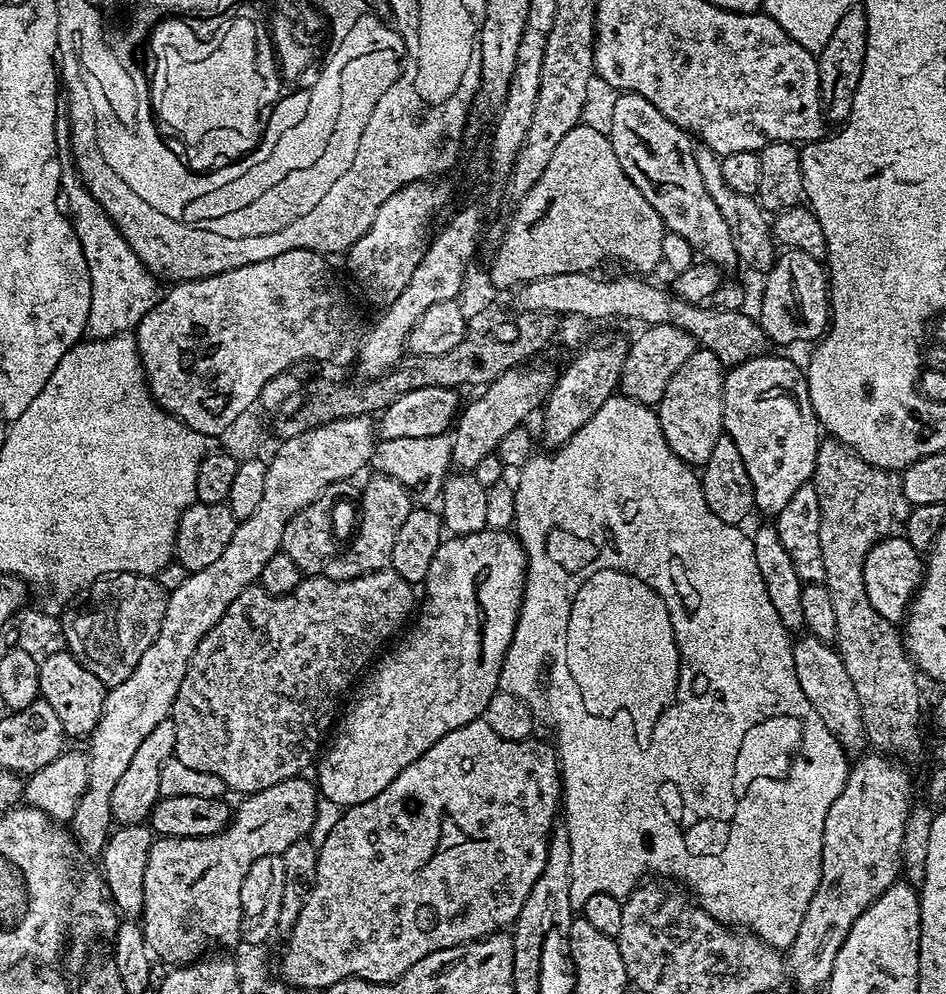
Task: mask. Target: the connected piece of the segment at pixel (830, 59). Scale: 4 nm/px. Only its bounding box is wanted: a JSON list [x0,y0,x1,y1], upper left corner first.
[818,6,868,126]

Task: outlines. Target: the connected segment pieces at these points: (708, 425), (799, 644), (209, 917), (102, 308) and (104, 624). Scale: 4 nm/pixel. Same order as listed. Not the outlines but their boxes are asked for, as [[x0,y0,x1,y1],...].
[[658,347,726,466],[792,634,866,754],[142,778,318,966],[60,170,157,339],[62,572,166,686]]

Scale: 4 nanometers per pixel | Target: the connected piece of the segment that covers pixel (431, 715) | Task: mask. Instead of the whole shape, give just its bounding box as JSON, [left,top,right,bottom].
[315,530,526,806]

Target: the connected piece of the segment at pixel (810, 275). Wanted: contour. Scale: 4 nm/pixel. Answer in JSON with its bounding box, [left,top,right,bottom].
[758,248,830,344]

